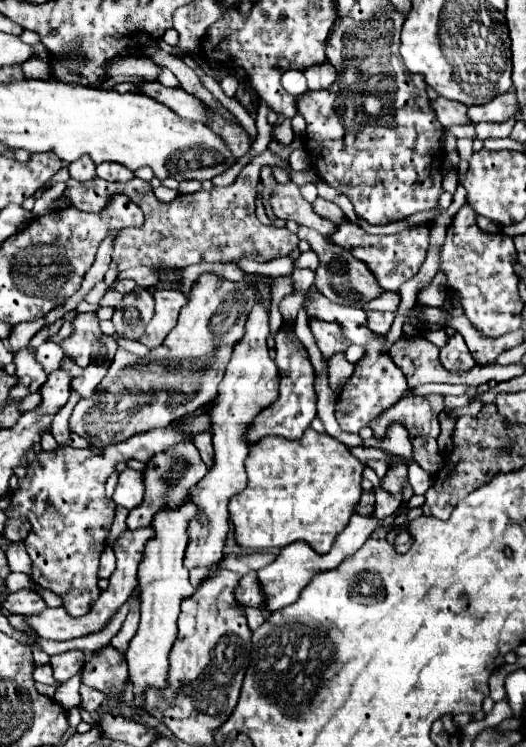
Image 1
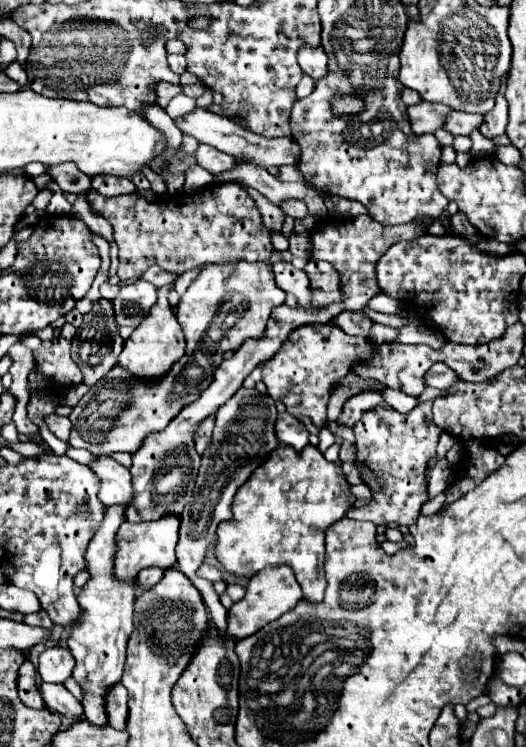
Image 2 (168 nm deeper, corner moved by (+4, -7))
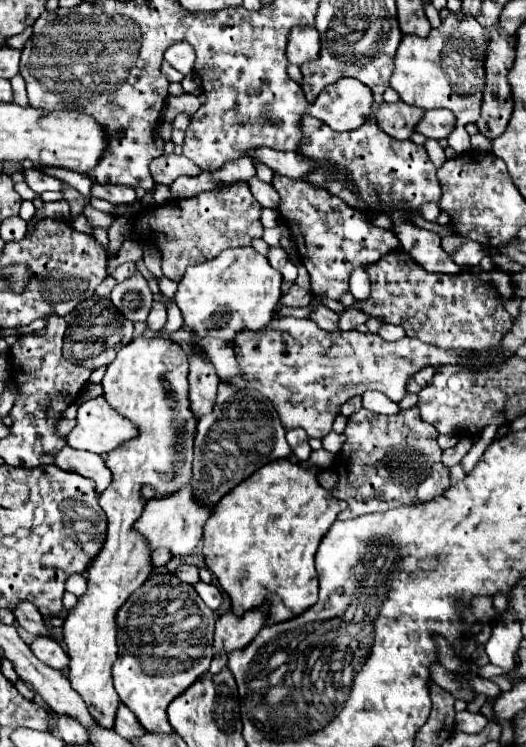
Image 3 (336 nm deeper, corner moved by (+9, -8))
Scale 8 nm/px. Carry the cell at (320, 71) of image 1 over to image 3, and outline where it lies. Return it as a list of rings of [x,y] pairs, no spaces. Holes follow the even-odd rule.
[[[301,25],[289,33],[289,45],[287,45],[287,57],[289,63],[303,65],[307,61],[317,59],[319,53],[319,33],[313,25]]]

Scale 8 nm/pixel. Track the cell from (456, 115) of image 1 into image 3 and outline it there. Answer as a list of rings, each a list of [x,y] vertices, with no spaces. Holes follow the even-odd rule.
[[[397,101],[397,103],[383,103],[375,117],[381,129],[389,133],[393,139],[409,139],[423,113],[425,111],[419,107]]]

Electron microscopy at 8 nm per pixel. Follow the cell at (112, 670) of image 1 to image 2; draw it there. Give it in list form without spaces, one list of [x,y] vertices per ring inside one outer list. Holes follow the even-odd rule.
[[[114,684],[110,692],[106,692],[106,716],[112,728],[126,728],[126,712],[128,712],[128,696],[122,684]]]

